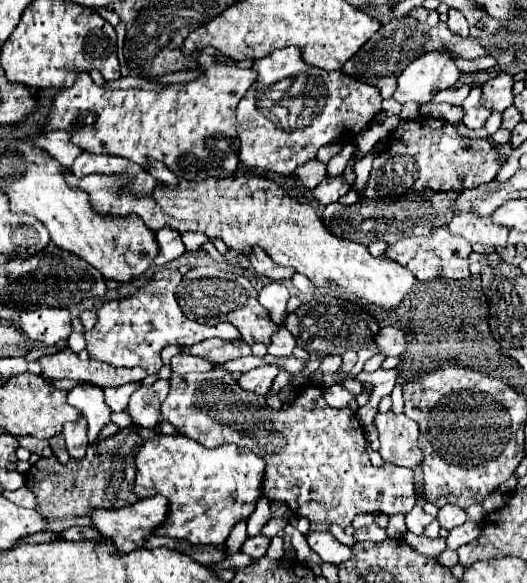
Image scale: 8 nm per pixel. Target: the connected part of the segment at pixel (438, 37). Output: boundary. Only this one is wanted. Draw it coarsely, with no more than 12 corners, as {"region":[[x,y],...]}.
{"region":[[406,16],[342,68],[392,98],[396,76],[430,50],[484,56],[478,40]]}

